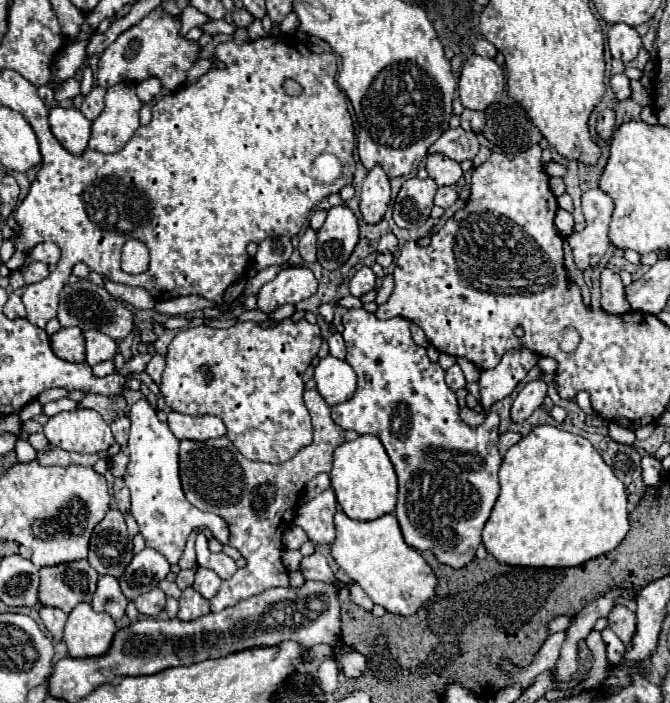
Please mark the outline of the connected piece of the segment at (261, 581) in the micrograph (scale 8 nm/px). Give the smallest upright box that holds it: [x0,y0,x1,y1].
[180,389,344,613]

